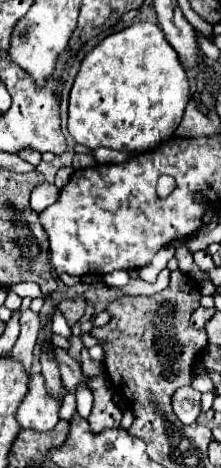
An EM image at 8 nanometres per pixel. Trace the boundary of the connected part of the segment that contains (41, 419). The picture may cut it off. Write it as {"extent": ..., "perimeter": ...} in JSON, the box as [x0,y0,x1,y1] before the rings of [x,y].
{"extent":[17,374,61,432],"perimeter":[[[31,374],[29,392],[17,410],[19,424],[23,428],[31,428],[39,432],[53,430],[53,426],[59,422],[59,410],[61,410],[61,402],[59,398],[47,392],[43,374]]]}

